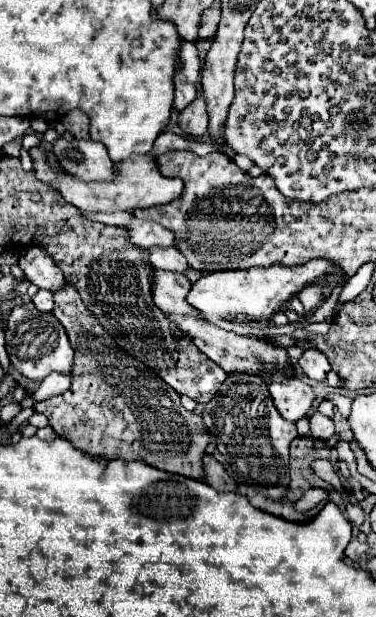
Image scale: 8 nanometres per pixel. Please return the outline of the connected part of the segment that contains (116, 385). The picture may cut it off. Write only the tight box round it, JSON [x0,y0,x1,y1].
[36,283,210,481]

